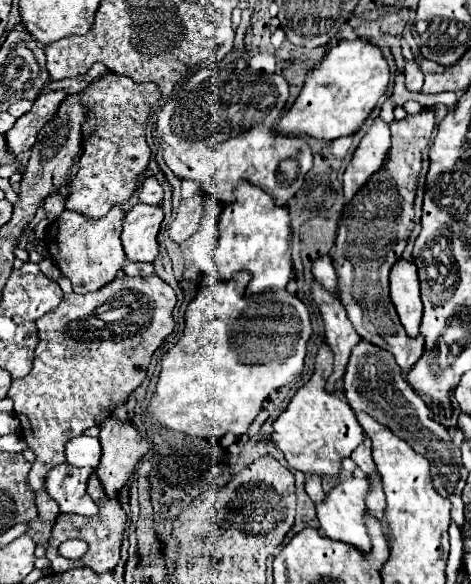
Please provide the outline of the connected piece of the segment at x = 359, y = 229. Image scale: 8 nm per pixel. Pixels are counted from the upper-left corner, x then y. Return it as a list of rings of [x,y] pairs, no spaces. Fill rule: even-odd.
[[[428,108],[420,114],[406,116],[400,122],[394,120],[390,130],[390,156],[382,170],[378,170],[358,192],[358,196],[354,196],[352,202],[344,208],[332,260],[338,274],[340,300],[358,336],[394,354],[396,364],[402,368],[402,374],[406,374],[424,352],[424,336],[406,336],[390,300],[388,276],[392,266],[400,260],[400,254],[406,248],[406,240],[414,230],[414,190],[420,174],[422,150],[428,146],[430,134],[434,130],[434,112]]]

